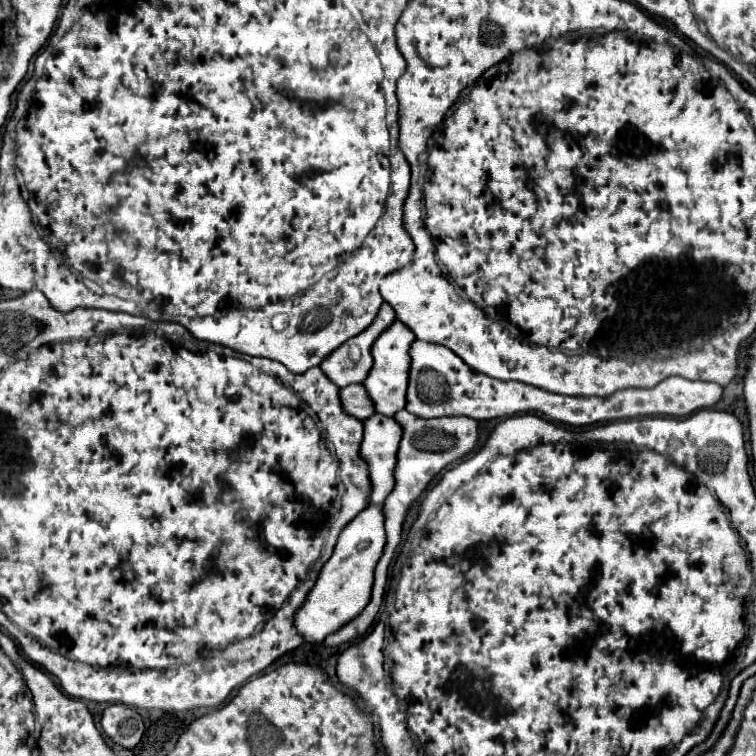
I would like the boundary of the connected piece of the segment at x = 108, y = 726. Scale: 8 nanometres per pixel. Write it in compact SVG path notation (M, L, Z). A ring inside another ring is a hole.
M110 704L102 714L102 730L114 744L134 748L144 736L144 720L130 706Z

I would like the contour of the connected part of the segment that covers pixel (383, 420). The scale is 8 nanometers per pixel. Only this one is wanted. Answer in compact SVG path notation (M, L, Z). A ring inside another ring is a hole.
M374 414L364 420L364 440L360 446L362 458L368 462L372 494L370 504L382 504L394 486L396 450L402 438L402 428L394 418Z

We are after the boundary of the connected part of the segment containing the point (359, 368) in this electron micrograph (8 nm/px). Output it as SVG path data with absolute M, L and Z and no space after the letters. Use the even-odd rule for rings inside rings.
M384 302L376 320L368 326L368 330L344 342L344 346L332 352L324 360L324 364L320 364L320 368L340 388L350 384L362 384L372 368L372 352L370 352L372 344L384 330L388 330L388 326L392 326L394 320L396 320L394 310L390 308L390 304Z

